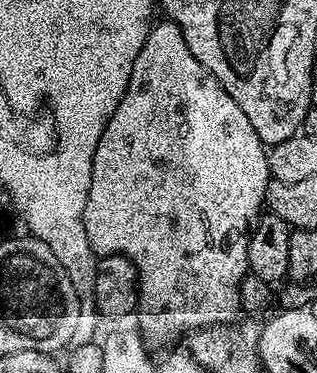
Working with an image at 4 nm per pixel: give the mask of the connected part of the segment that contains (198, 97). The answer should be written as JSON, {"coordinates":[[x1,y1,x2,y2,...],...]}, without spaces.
{"coordinates":[[158,20,152,26,139,51,135,55,135,63,131,71,131,79,123,99,119,99,119,107,111,115,103,135,95,147,94,161,91,163,91,187,87,195,86,209,83,211,83,223,86,225,87,239,98,255,123,255,133,261,137,269,137,304,141,313,140,332,146,342,173,341,177,336,188,334,195,329,204,329,207,325,223,325,233,323,241,309,240,284,249,273,247,263,247,247,249,234,255,222,262,216,266,204,265,192,269,190,271,176,269,173,267,147,255,135,255,127,251,127,251,119,243,115,243,107,223,91,219,79,191,55,191,47,183,39,183,31,174,21]]}

